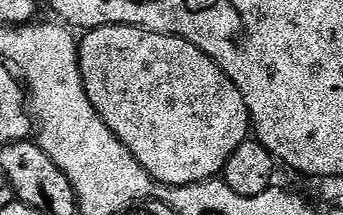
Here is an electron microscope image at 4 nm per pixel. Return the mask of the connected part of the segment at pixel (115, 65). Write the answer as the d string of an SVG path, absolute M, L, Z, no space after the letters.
M100 25L80 38L77 62L87 99L91 99L105 126L162 185L190 185L216 178L227 159L235 155L235 147L250 140L249 108L239 87L207 54L182 37L153 33L138 25Z

